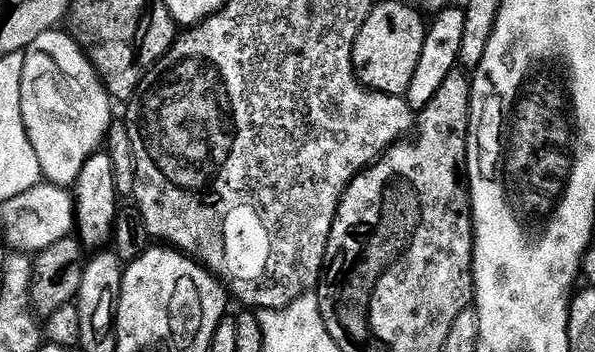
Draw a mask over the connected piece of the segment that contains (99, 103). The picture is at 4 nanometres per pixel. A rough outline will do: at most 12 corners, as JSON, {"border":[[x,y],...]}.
{"border":[[66,31],[22,58],[21,118],[54,185],[104,147],[113,101]]}

